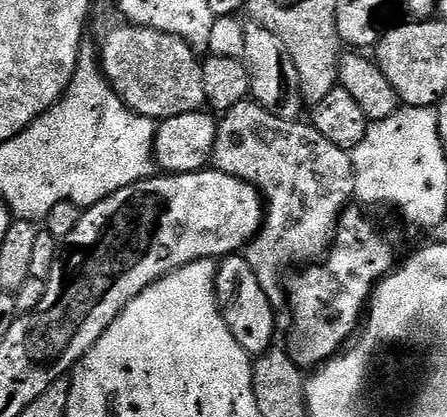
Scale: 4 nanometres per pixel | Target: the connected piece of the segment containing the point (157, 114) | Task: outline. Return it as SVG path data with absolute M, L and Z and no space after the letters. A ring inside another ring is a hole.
M120 21L117 27L112 27L100 39L98 58L100 70L108 84L116 92L117 97L134 113L154 120L178 117L178 113L190 113L201 110L205 106L200 73L201 60L196 59L197 52L185 39L171 35L158 29L138 27L134 23Z

